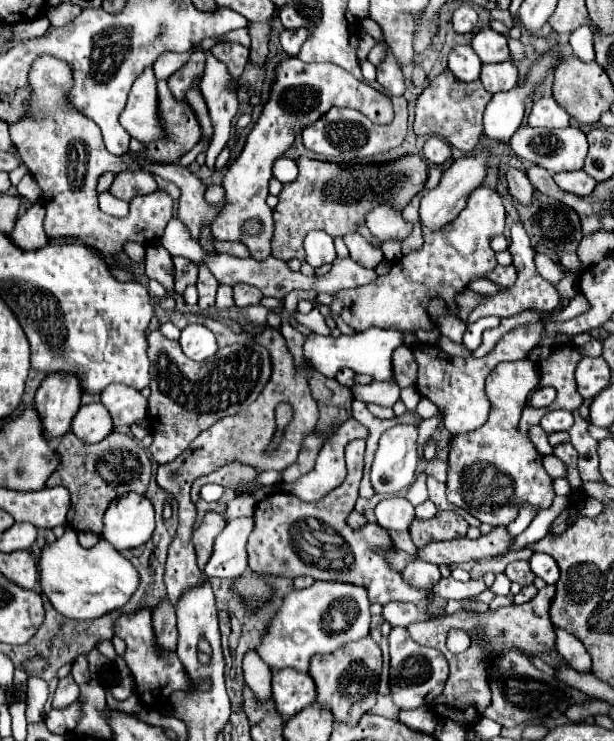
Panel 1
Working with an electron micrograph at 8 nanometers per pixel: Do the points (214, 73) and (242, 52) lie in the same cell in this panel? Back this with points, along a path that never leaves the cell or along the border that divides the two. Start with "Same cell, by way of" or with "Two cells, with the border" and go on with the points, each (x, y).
Two cells, with the border (210, 50), (220, 62), (227, 66), (233, 83), (236, 83)

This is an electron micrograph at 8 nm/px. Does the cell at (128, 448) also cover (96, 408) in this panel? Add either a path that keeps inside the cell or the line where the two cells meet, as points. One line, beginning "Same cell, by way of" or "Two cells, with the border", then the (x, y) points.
Two cells, with the border (70, 432), (74, 433), (81, 441), (84, 441), (85, 443), (97, 444), (103, 441), (103, 439), (105, 439), (107, 435), (110, 435), (114, 431)

